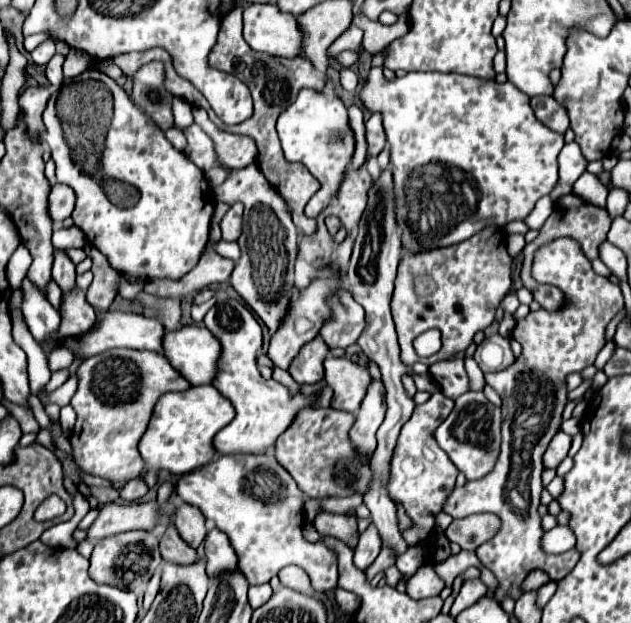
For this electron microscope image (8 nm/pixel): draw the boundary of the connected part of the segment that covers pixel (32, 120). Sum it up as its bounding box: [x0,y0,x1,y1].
[19,86,49,136]

